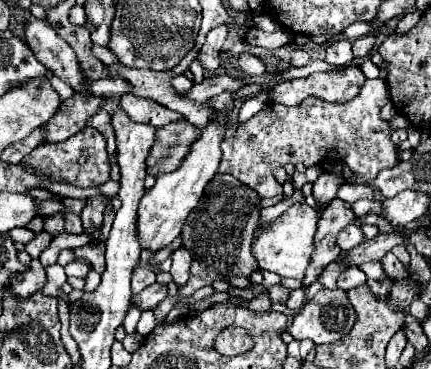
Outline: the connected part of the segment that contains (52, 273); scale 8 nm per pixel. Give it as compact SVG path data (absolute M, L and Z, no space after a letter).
M57 263L51 265L51 267L46 268L46 277L47 277L47 284L45 285L45 295L56 297L60 299L59 296L59 289L63 286L63 284L67 280L67 276L65 274L64 268L61 267L54 267L59 266Z

